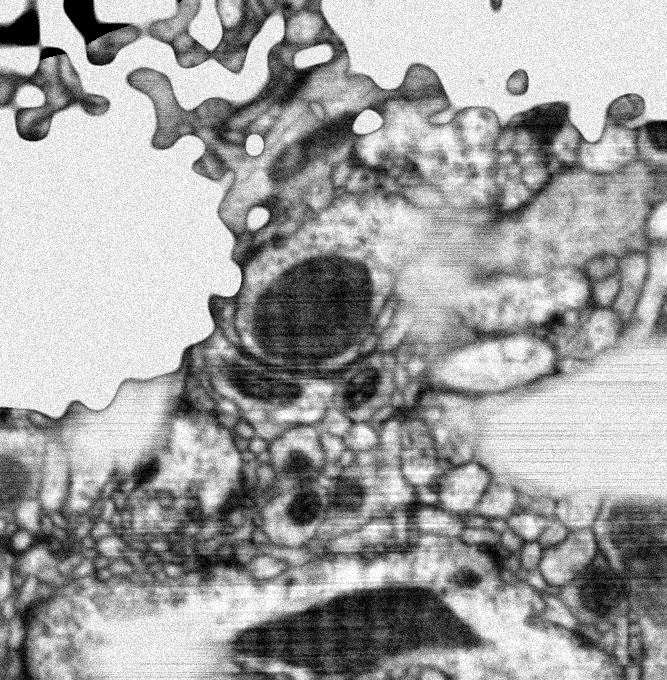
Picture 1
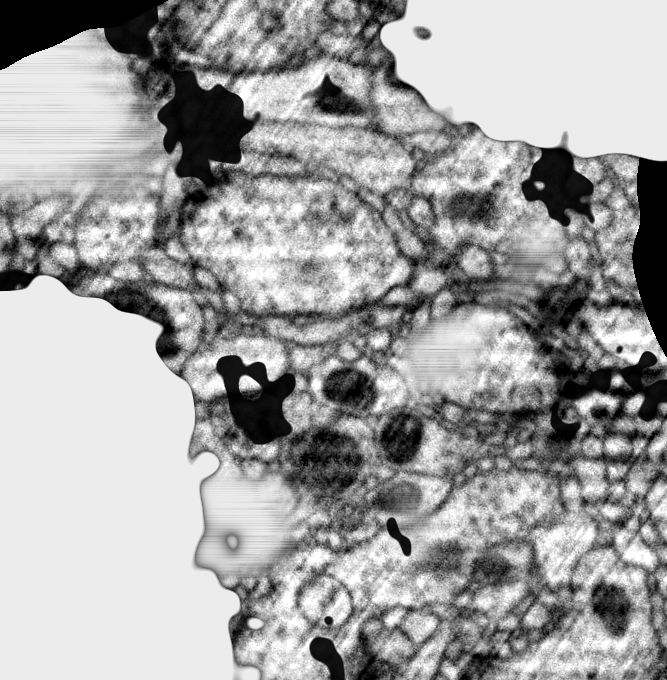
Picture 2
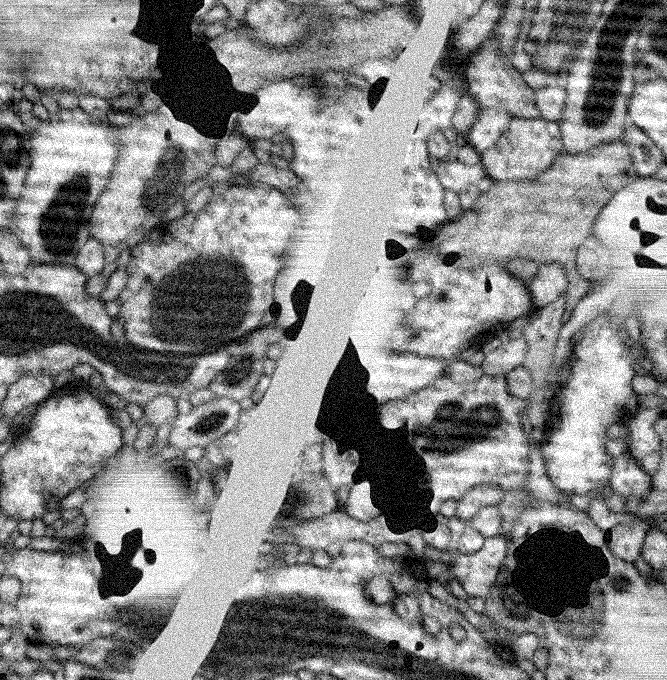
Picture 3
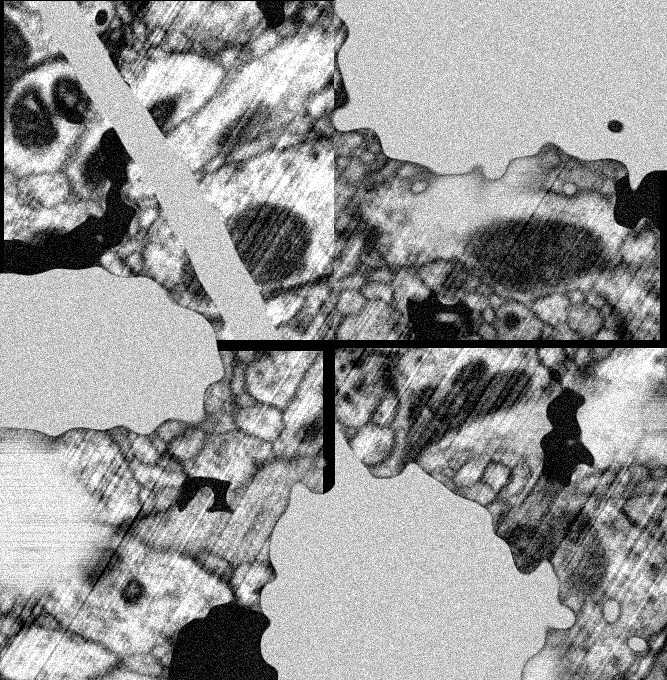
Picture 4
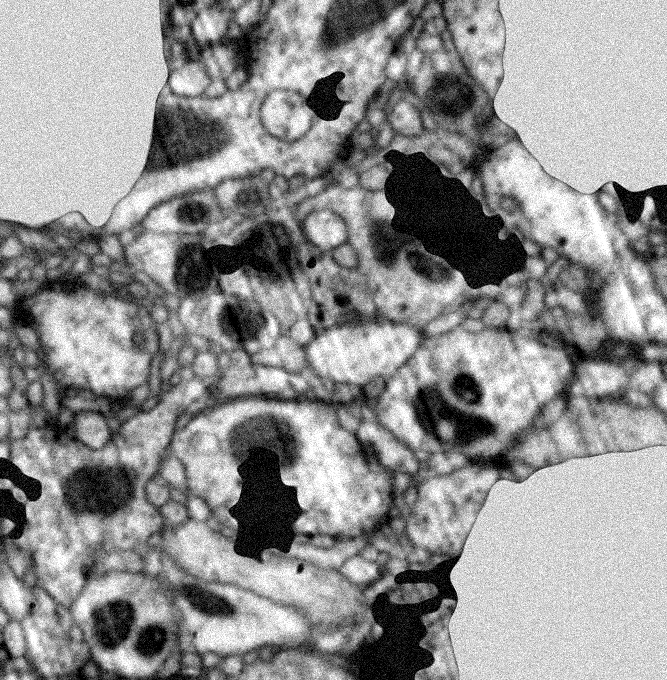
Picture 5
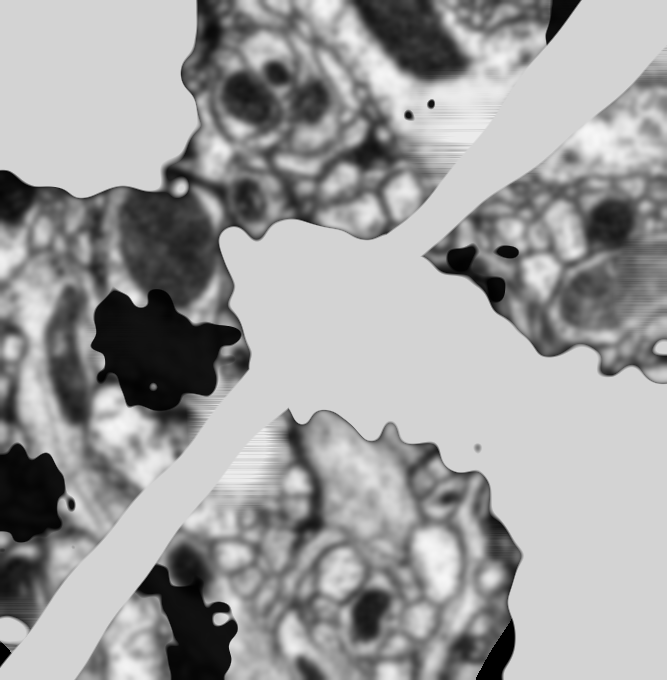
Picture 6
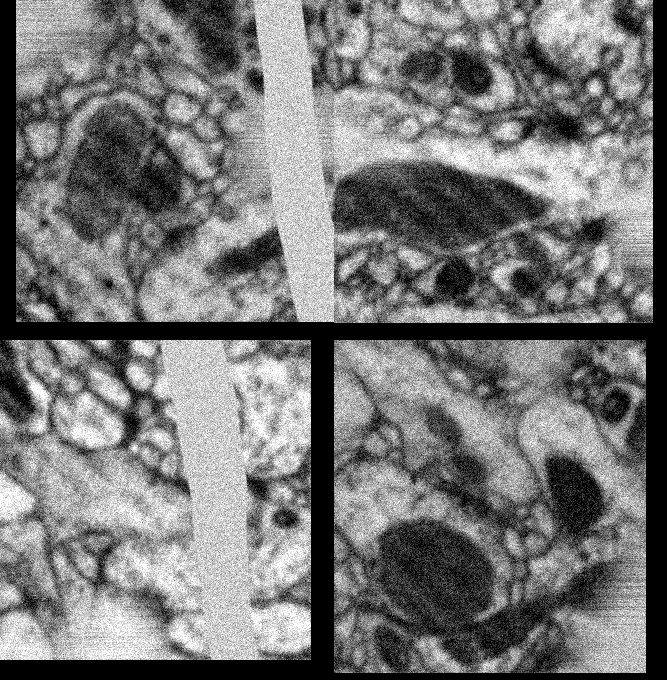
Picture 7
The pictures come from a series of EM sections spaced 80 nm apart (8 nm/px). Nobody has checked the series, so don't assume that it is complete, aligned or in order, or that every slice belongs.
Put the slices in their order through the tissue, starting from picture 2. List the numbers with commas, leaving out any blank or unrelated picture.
2, 5, 4, 3, 7, 1, 6

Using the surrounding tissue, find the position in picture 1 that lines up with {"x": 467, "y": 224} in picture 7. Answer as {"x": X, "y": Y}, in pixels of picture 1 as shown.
{"x": 316, "y": 654}

